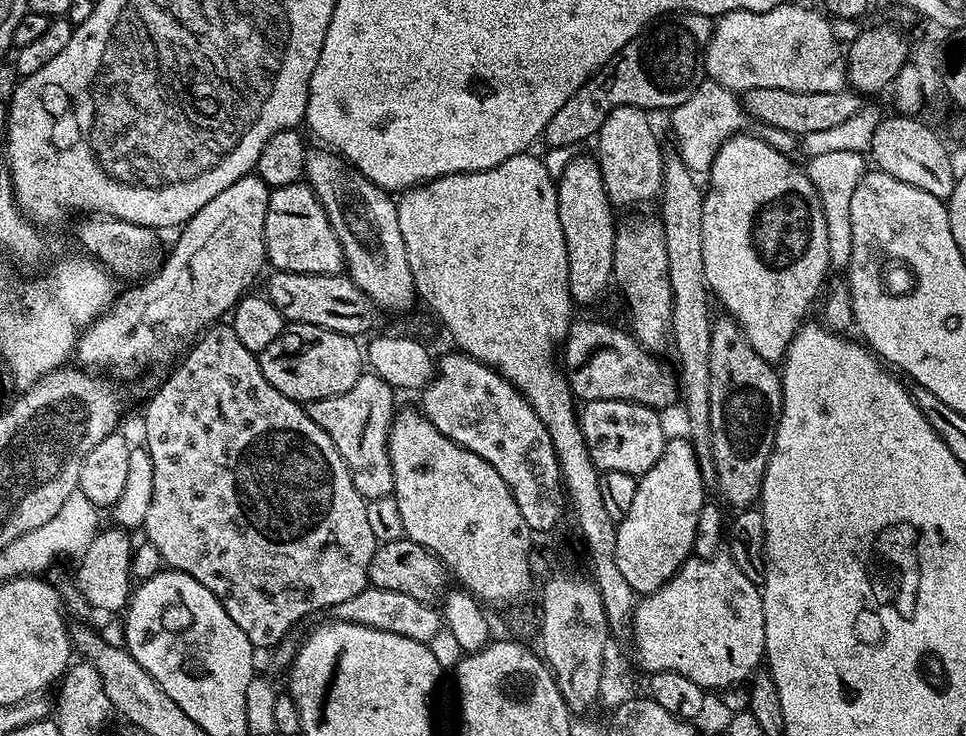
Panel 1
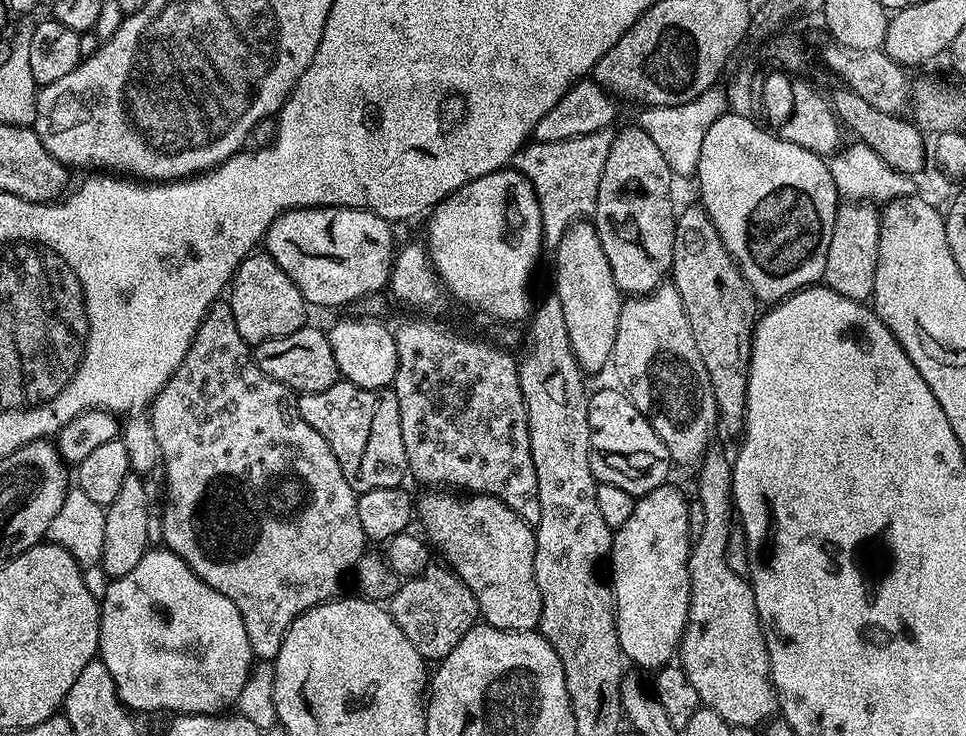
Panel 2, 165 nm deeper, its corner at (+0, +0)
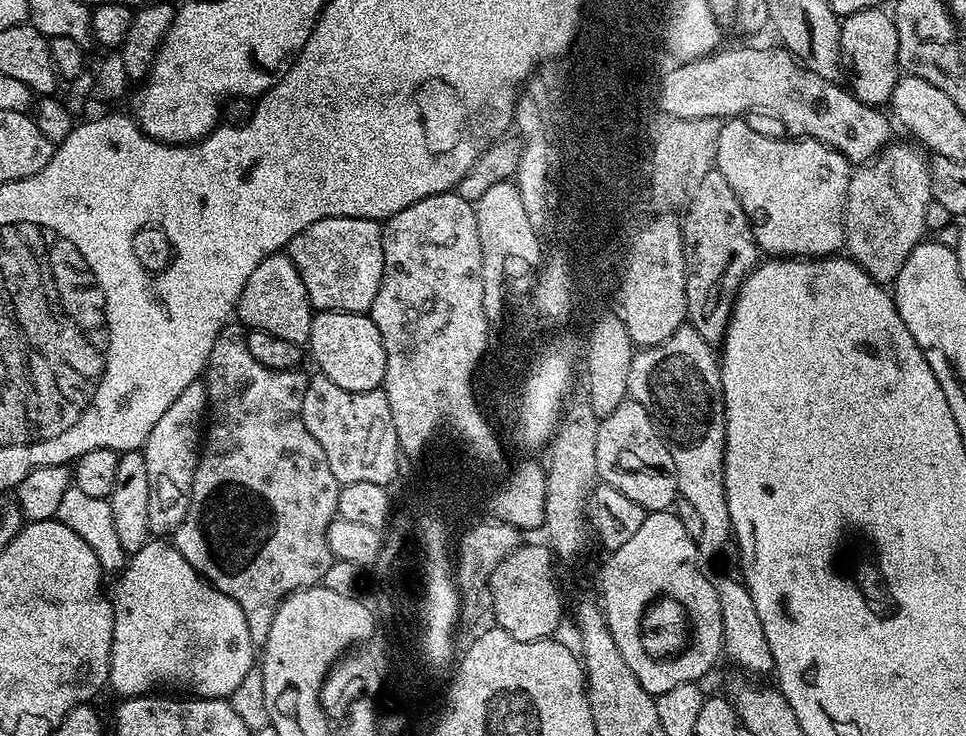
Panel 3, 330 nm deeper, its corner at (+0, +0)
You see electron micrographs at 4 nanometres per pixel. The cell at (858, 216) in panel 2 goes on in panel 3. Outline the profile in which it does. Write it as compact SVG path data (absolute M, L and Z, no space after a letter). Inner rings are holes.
M899 142L888 145L875 160L853 171L847 187L845 251L883 285L895 281L910 250L920 243L927 229L928 207L933 201L931 167L925 151L914 146Z

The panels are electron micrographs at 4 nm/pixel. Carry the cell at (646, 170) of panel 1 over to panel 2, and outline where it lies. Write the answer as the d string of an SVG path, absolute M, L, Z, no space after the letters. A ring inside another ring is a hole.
M632 126L615 133L598 185L594 223L598 238L602 242L602 250L606 250L606 262L610 262L614 270L614 282L620 287L621 293L629 297L647 296L657 286L665 283L669 275L676 229L676 216L674 211L672 212L672 182L674 175L670 167L644 129Z

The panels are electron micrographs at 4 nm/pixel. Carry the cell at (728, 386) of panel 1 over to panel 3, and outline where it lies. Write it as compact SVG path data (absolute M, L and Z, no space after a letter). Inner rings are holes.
M720 172L714 173L701 183L700 189L694 194L682 219L684 234L684 285L686 286L686 306L688 307L687 323L707 343L719 345L724 339L728 323L732 317L732 308L736 305L736 296L744 285L749 272L757 267L758 249L752 237L752 227L734 194L730 190L730 182L722 178Z

